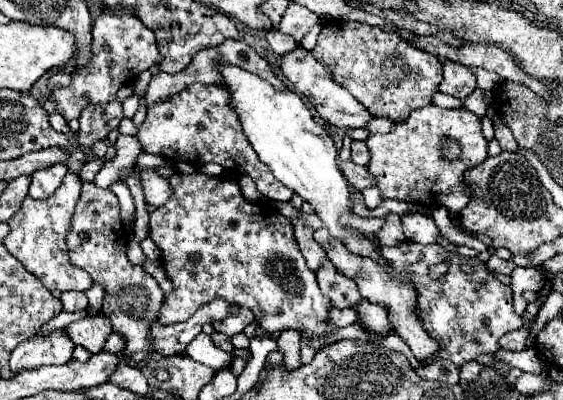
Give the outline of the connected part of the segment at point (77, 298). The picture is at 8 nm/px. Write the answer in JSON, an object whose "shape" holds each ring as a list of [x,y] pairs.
{"shape":[[[63,292],[59,300],[61,300],[65,312],[77,312],[77,310],[85,310],[89,306],[87,296],[83,292]]]}

